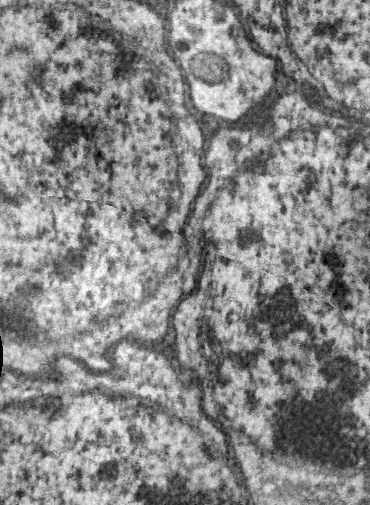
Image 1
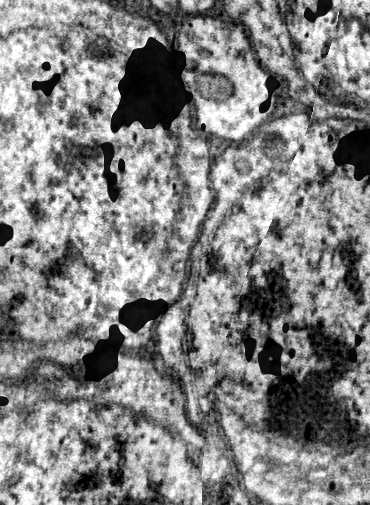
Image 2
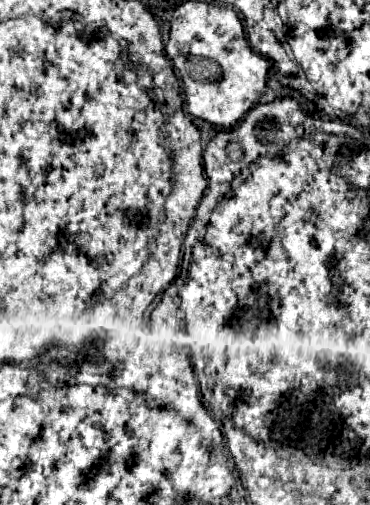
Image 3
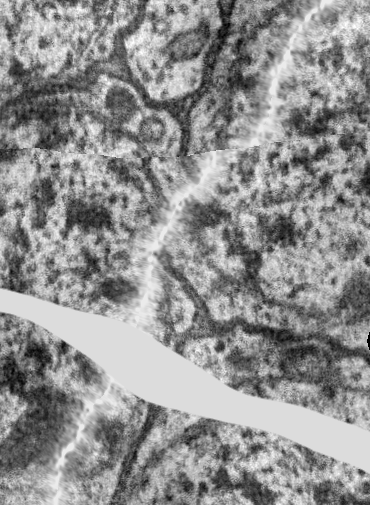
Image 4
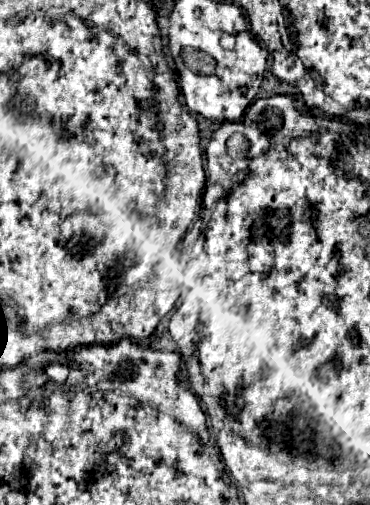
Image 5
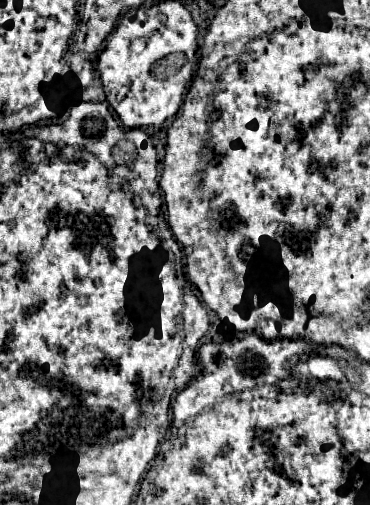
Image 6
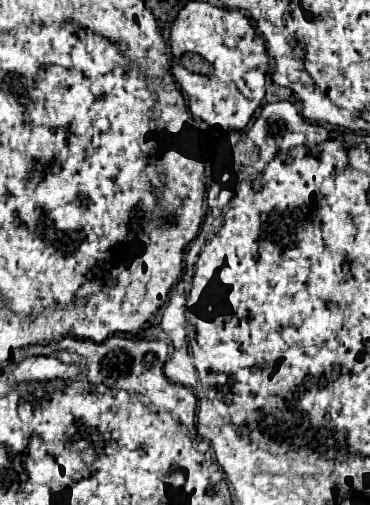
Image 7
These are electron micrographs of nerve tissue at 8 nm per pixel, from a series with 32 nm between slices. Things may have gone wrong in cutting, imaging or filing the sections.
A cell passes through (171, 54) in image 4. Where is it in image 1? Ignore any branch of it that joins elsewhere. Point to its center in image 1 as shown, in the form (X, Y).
(229, 79)

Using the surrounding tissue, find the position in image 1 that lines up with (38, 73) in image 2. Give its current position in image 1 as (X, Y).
(29, 53)

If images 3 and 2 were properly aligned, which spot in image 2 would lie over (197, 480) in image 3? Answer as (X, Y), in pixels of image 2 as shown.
(184, 493)

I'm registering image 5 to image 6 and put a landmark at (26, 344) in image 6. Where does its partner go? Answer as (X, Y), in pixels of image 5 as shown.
(336, 338)

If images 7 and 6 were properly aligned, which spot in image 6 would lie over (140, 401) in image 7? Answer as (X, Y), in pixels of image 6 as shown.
(229, 401)

